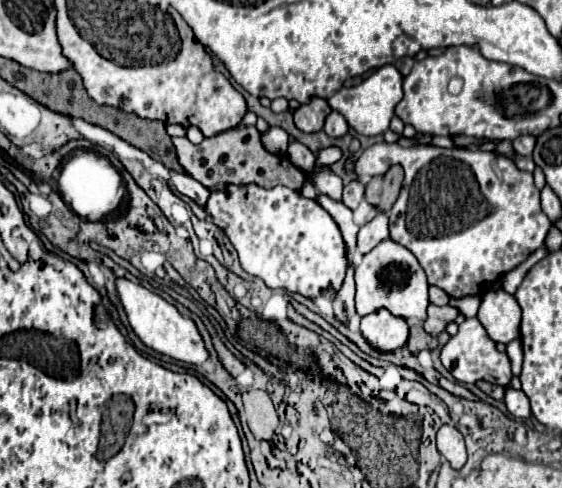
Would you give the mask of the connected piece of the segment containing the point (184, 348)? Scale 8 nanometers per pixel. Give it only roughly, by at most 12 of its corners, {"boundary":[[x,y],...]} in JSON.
{"boundary":[[117,280],[133,332],[175,360],[209,358],[195,322],[159,294]]}

